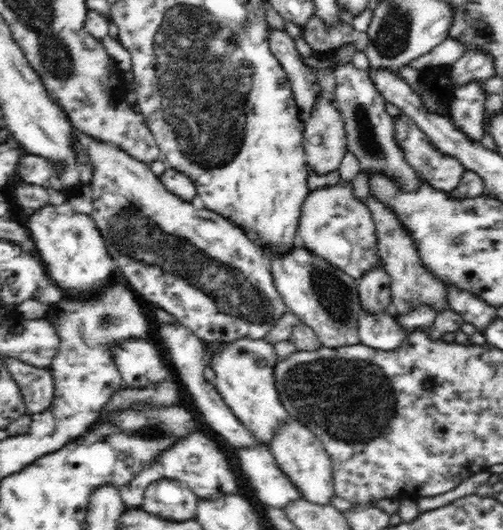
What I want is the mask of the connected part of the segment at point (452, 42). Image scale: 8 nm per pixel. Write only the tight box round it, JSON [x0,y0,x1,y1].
[409,37,466,72]

